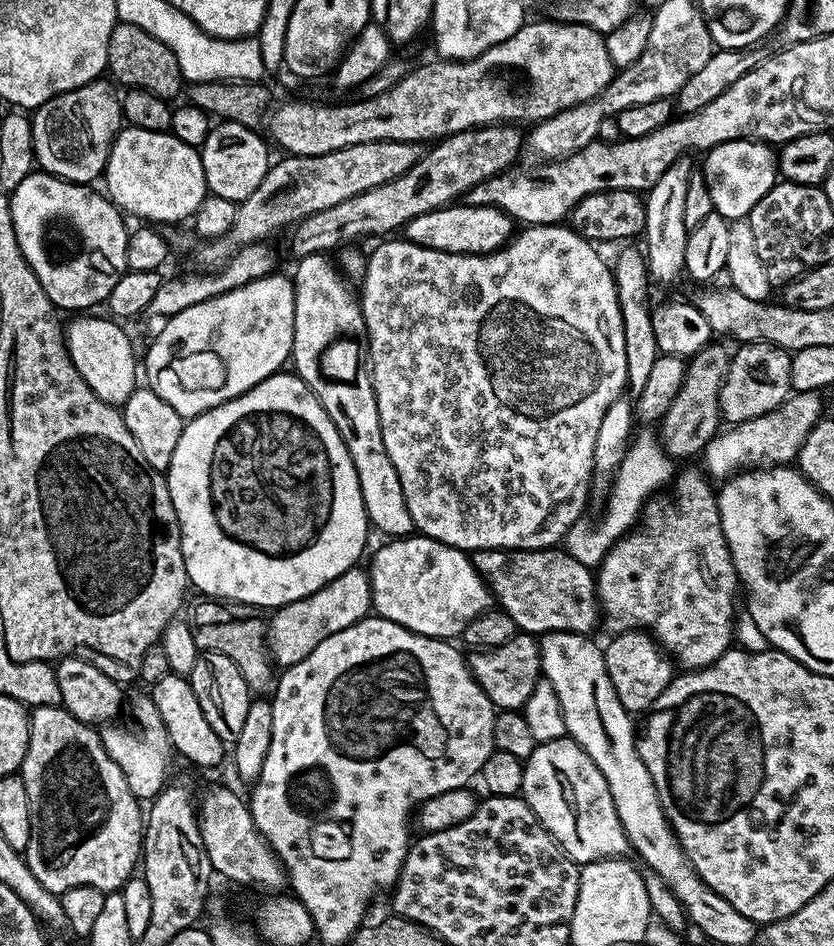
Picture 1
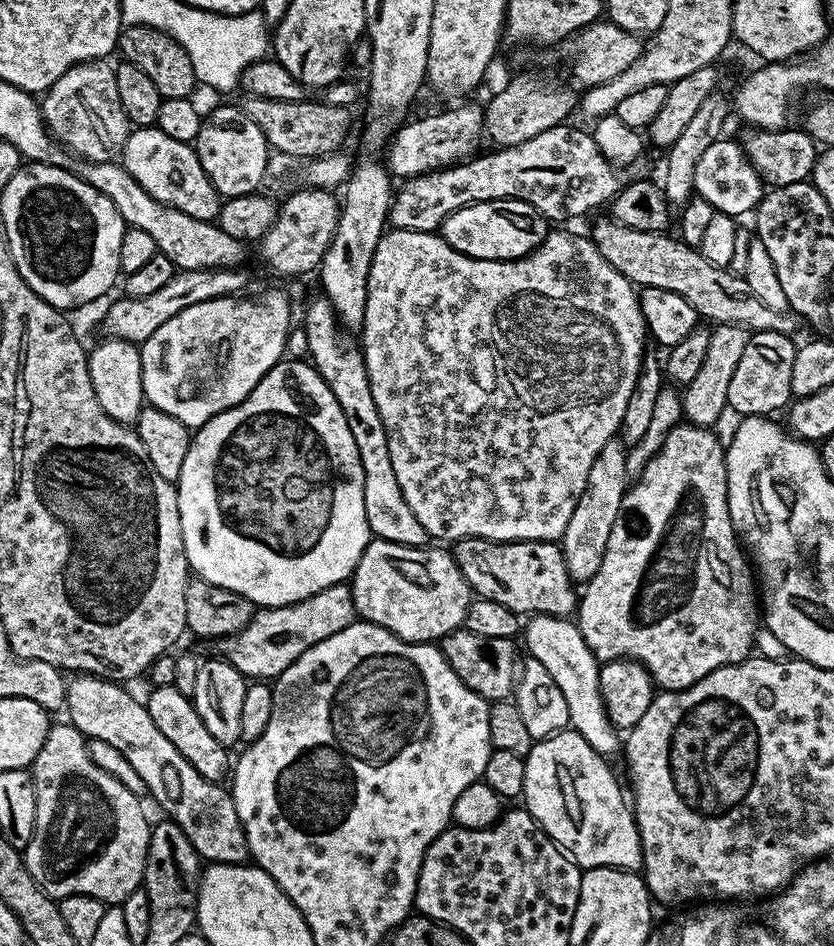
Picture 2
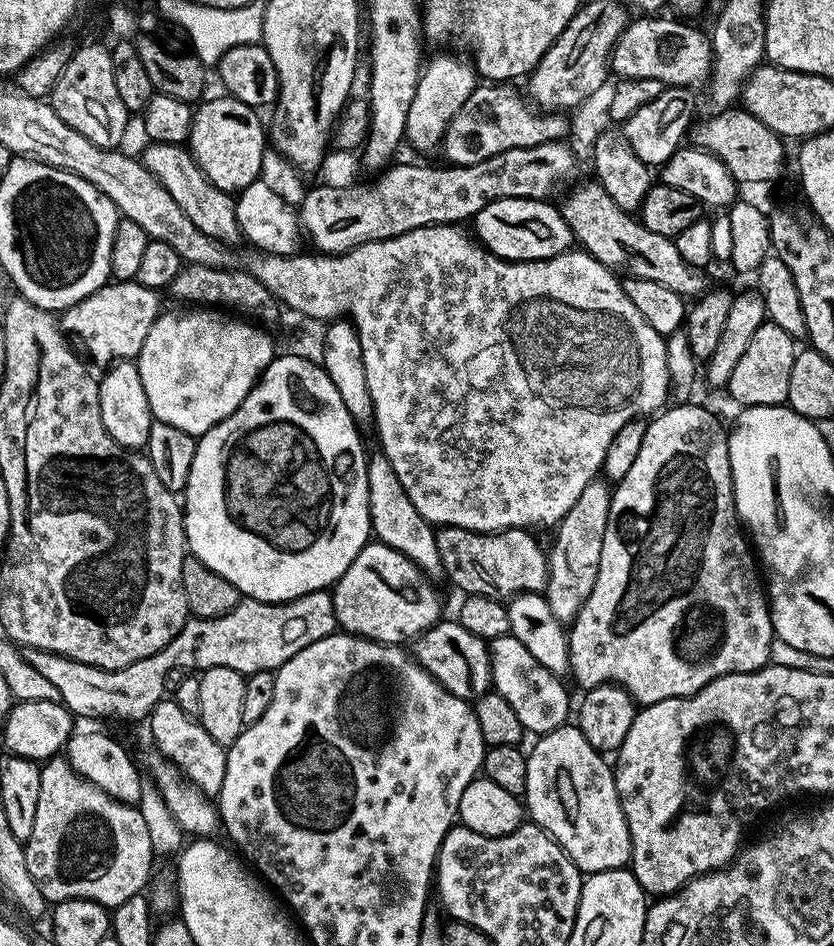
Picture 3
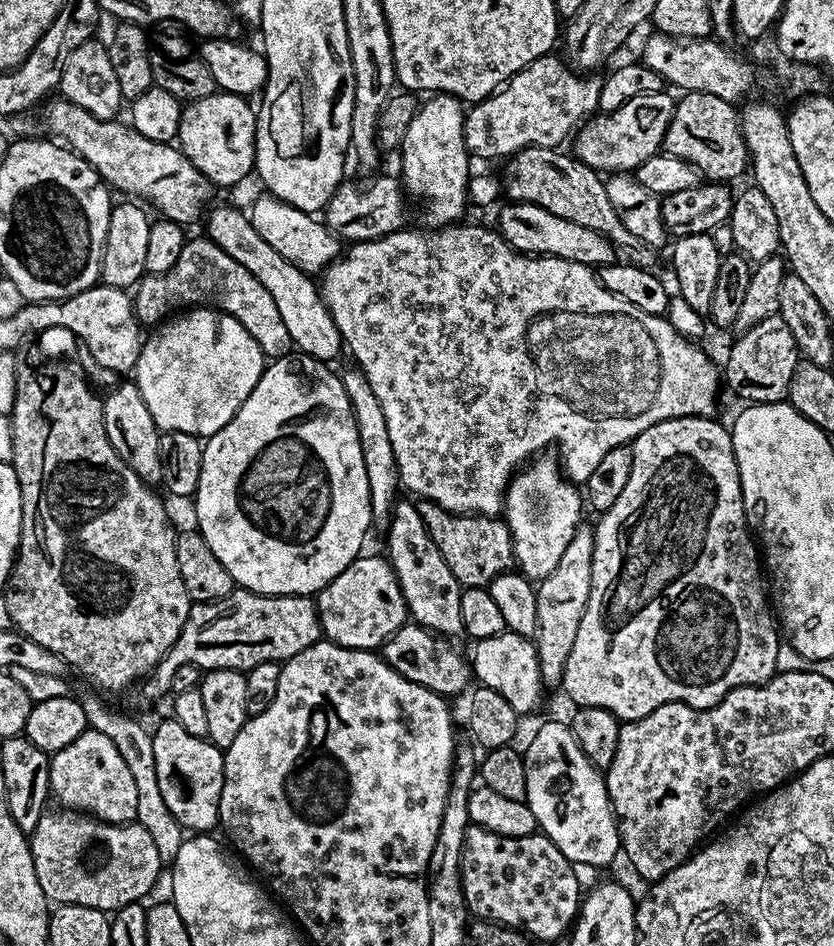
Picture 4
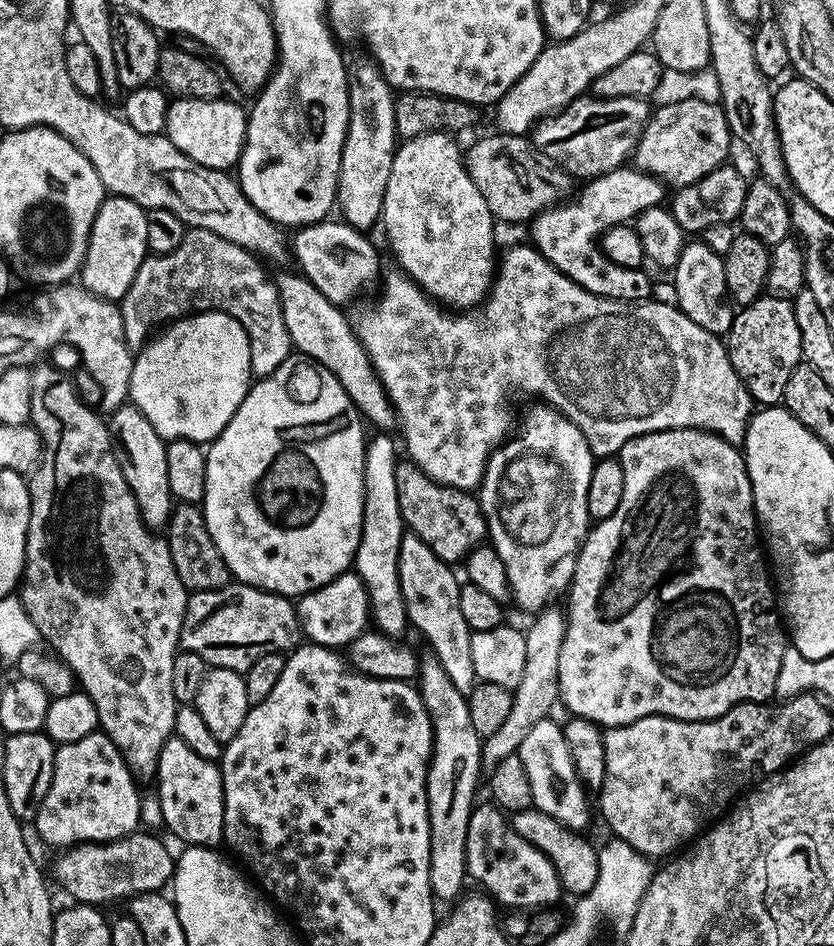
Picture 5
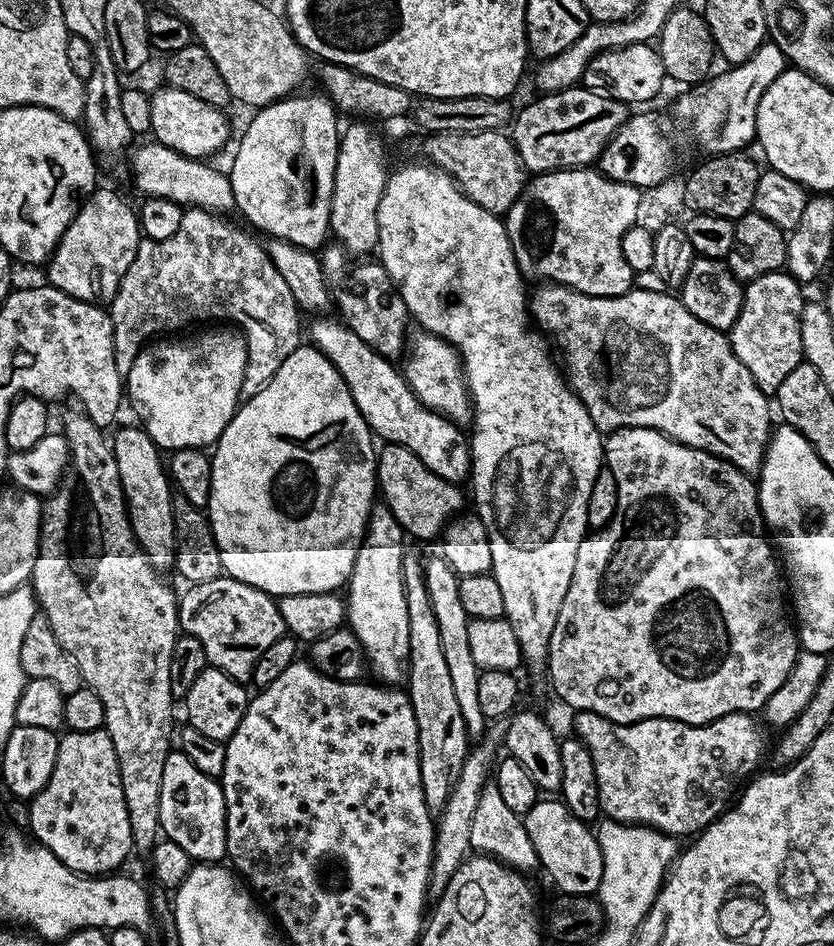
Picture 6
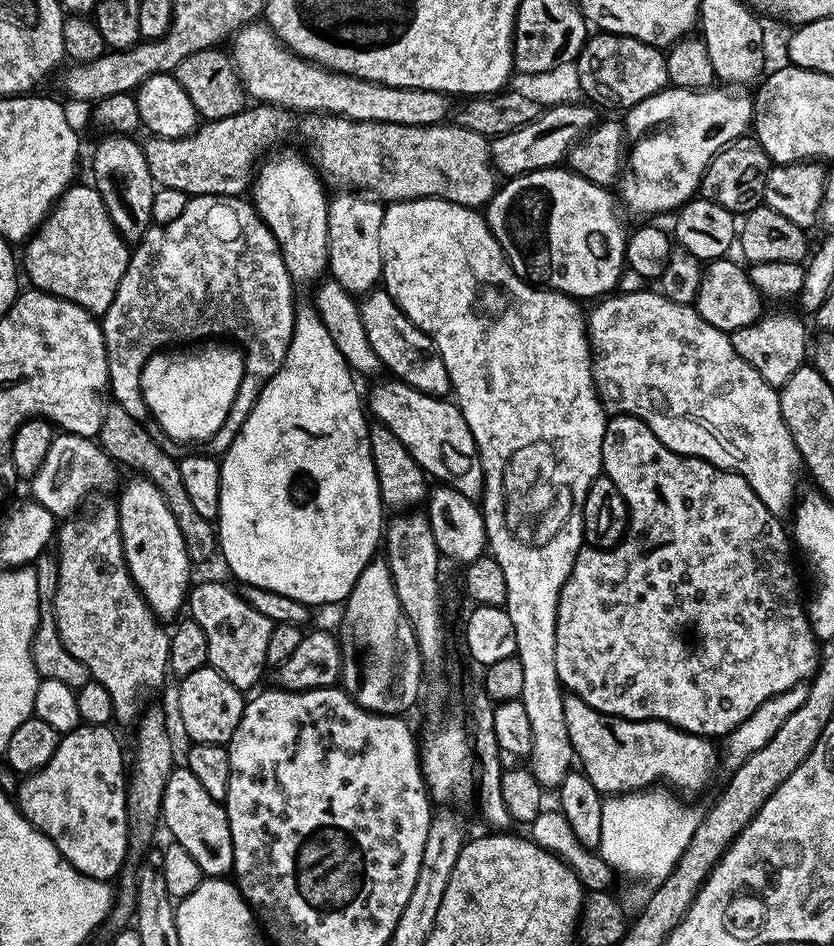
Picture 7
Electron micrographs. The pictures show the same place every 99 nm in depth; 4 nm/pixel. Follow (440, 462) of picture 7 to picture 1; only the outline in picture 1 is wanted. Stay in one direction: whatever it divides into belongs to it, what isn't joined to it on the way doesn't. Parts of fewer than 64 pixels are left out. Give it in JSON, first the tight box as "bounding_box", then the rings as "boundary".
{"bounding_box":[102,126,209,221],"boundary":[[[131,126],[121,127],[115,142],[108,155],[108,164],[102,173],[103,179],[108,179],[107,195],[113,204],[125,213],[137,212],[145,216],[145,221],[164,220],[169,216],[172,220],[184,220],[191,217],[204,205],[209,195],[206,174],[202,166],[202,158],[199,151],[191,148],[186,142],[172,135],[171,131],[155,132],[154,130],[142,130]]]}

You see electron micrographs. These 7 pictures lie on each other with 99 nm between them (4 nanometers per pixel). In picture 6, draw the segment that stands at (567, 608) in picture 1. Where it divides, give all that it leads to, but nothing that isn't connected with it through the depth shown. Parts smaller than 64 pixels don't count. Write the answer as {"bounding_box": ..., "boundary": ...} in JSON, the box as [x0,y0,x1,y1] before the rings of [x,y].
{"bounding_box":[376,443,464,541],"boundary":[[[385,443],[383,447],[384,449],[381,447],[376,454],[376,487],[379,499],[388,507],[390,514],[394,514],[394,518],[398,518],[402,530],[411,539],[413,536],[416,540],[434,539],[433,541],[435,541],[448,527],[449,520],[463,509],[460,508],[464,504],[461,489],[449,480],[438,478],[438,474],[434,474],[434,470],[430,470],[426,466],[426,462],[422,462],[422,458],[418,458],[418,454],[414,454],[406,446]]]}

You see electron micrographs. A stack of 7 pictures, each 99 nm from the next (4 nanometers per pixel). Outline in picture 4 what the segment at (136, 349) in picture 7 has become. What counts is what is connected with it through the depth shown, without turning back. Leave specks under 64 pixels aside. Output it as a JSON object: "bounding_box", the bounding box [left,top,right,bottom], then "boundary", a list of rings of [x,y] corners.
{"bounding_box":[132,238,294,357],"boundary":[[[207,238],[185,239],[178,262],[174,262],[174,266],[166,270],[166,274],[147,274],[135,285],[132,305],[137,321],[144,326],[159,325],[181,310],[214,308],[242,322],[250,338],[258,342],[265,357],[286,356],[294,348],[290,334],[278,315],[278,306],[274,306],[274,298],[270,298],[266,286],[262,286],[262,282],[258,282],[258,278],[254,278],[254,274],[246,270],[246,266],[234,262],[234,258],[230,258],[230,254],[222,250],[222,246]]]}

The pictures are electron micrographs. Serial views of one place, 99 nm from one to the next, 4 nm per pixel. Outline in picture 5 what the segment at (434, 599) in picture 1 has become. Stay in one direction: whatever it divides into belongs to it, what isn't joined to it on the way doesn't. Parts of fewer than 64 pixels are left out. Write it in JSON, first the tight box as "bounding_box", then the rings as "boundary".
{"bounding_box":[295,570,370,650],"boundary":[[[349,570],[326,586],[306,592],[295,601],[296,616],[300,619],[300,631],[311,643],[321,644],[333,650],[347,649],[348,643],[362,634],[370,624],[368,591],[355,571]]]}

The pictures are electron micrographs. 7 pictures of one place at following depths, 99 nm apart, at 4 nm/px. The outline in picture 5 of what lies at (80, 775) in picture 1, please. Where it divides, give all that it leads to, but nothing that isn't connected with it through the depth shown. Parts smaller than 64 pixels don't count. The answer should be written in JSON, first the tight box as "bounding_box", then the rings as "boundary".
{"bounding_box":[56,830,174,906],"boundary":[[[144,830],[109,844],[78,844],[57,856],[60,856],[56,860],[57,882],[73,896],[73,901],[93,906],[105,906],[111,900],[124,902],[144,892],[161,891],[171,881],[174,871],[173,853],[168,853],[167,846],[156,834]]]}

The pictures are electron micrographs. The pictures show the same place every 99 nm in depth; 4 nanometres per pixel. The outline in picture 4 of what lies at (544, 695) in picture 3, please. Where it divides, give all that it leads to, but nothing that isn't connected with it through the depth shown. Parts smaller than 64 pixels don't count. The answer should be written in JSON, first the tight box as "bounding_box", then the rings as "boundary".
{"bounding_box":[471,630,545,714],"boundary":[[[506,630],[502,634],[494,634],[494,638],[475,641],[471,646],[472,674],[483,687],[498,690],[498,694],[502,694],[502,698],[506,698],[506,702],[510,702],[510,706],[514,706],[518,714],[532,712],[539,706],[540,692],[545,691],[545,686],[540,681],[536,646],[529,637]]]}

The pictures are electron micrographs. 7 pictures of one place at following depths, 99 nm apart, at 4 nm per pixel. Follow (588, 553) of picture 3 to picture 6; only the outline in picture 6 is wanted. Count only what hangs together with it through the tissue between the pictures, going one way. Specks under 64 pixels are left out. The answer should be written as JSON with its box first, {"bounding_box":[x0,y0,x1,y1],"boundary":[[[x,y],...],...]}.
{"bounding_box":[428,744,497,898],"boundary":[[[480,744],[471,749],[462,766],[462,774],[446,802],[446,806],[438,813],[435,821],[436,840],[432,844],[432,869],[428,875],[428,895],[438,898],[446,890],[450,878],[464,864],[472,852],[470,846],[470,826],[474,823],[474,810],[478,806],[478,798],[482,795],[484,785],[489,783],[497,763],[496,748],[492,744]]]}

